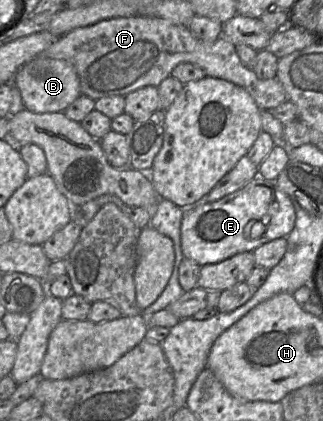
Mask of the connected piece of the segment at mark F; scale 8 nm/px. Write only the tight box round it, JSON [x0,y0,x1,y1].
[39,16,287,110]

